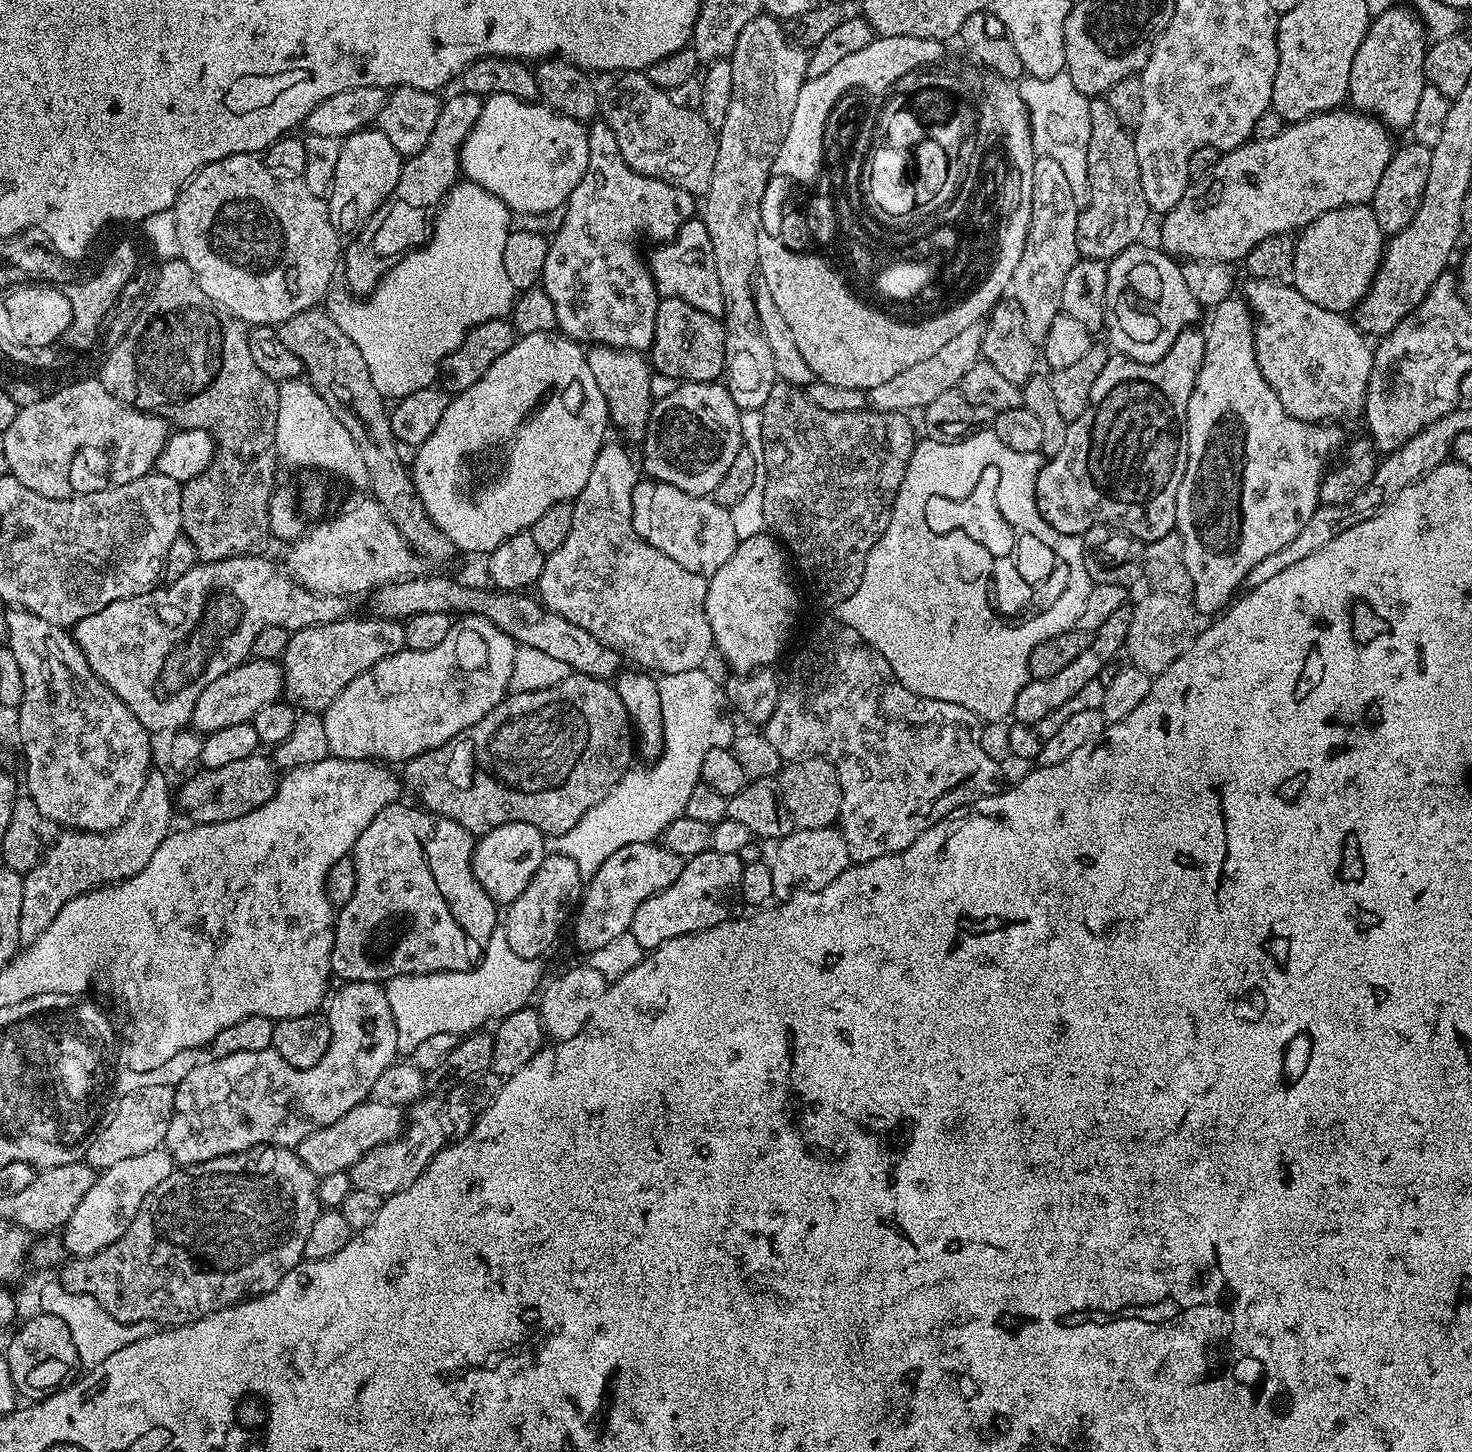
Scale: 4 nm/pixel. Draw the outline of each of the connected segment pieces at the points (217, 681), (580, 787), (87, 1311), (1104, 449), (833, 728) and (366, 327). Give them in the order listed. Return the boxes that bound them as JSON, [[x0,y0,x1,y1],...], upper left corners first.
[[190,658,284,734],[402,672,634,837],[38,1278,154,1369],[1036,326,1206,542],[762,618,1001,864],[326,179,518,398]]

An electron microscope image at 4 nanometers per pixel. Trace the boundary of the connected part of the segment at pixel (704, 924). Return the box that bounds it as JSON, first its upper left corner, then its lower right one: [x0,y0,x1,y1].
[630,850,744,950]

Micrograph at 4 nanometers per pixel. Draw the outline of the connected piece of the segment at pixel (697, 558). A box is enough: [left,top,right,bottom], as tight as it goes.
[632,478,738,578]

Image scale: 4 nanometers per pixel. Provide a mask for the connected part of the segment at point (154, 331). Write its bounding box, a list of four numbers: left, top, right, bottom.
[98,258,279,562]

